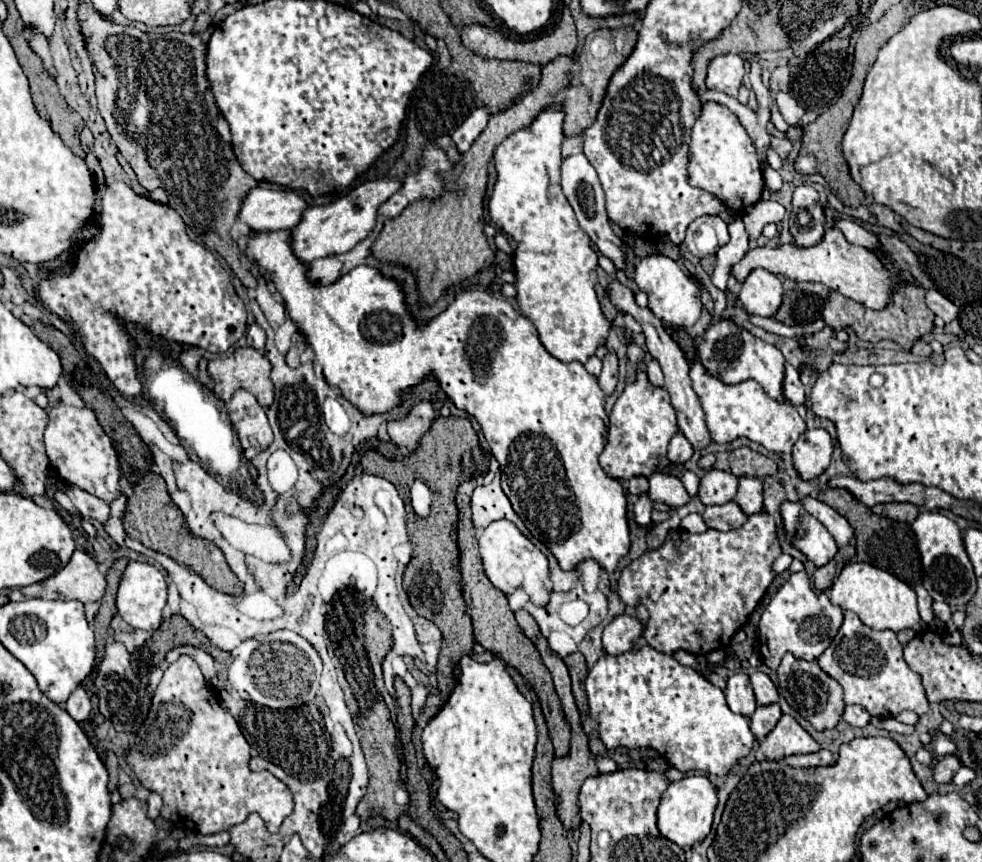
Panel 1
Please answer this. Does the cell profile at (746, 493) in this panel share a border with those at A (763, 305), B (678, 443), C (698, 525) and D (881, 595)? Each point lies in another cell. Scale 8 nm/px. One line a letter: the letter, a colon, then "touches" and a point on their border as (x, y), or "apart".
A: apart
B: apart
C: apart
D: apart

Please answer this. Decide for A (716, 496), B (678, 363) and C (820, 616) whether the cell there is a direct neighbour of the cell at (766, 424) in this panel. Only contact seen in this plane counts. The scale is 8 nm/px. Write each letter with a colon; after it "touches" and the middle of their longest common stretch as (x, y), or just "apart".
A: apart
B: touches (699, 402)
C: apart

